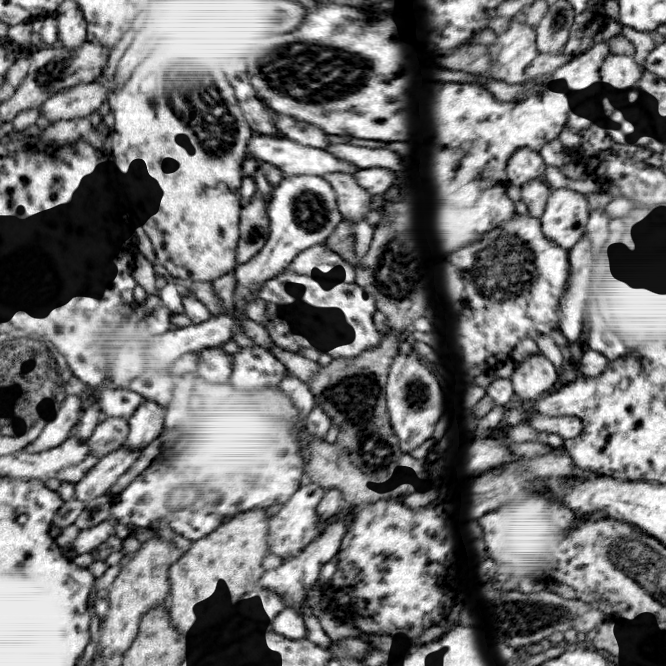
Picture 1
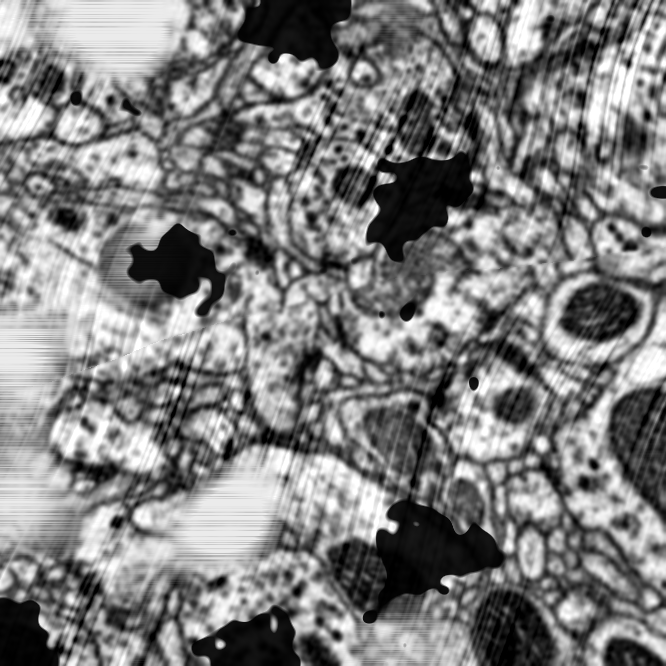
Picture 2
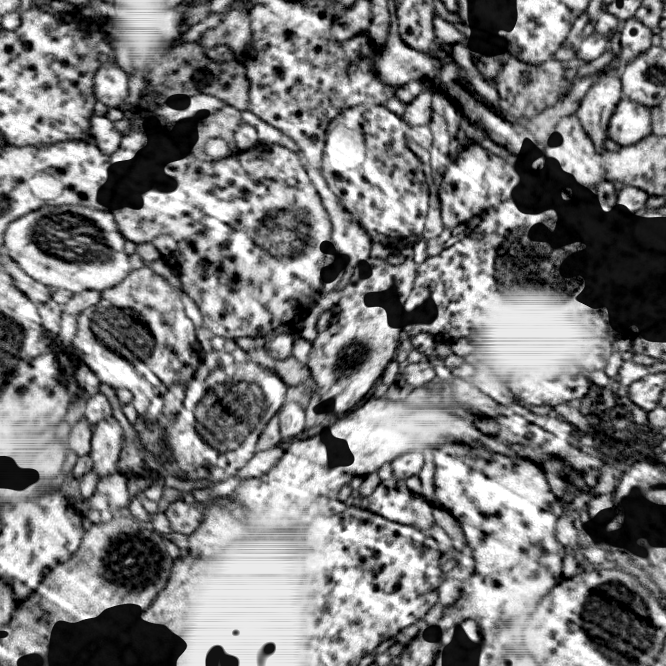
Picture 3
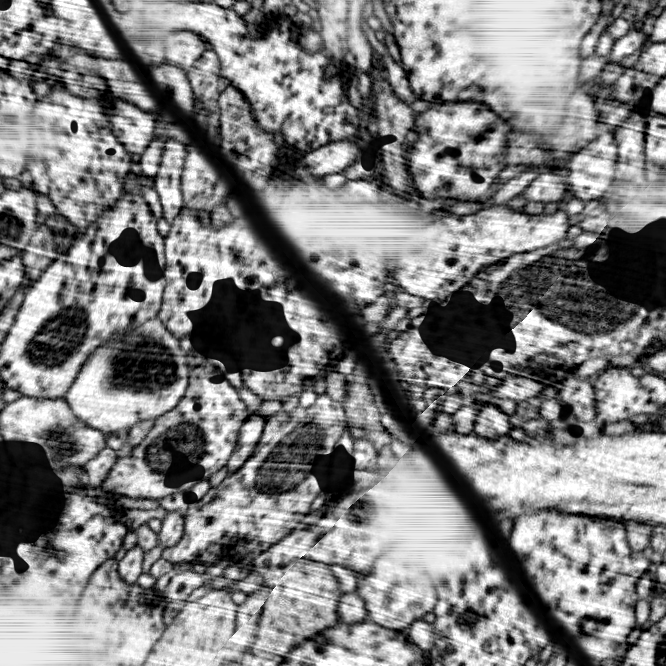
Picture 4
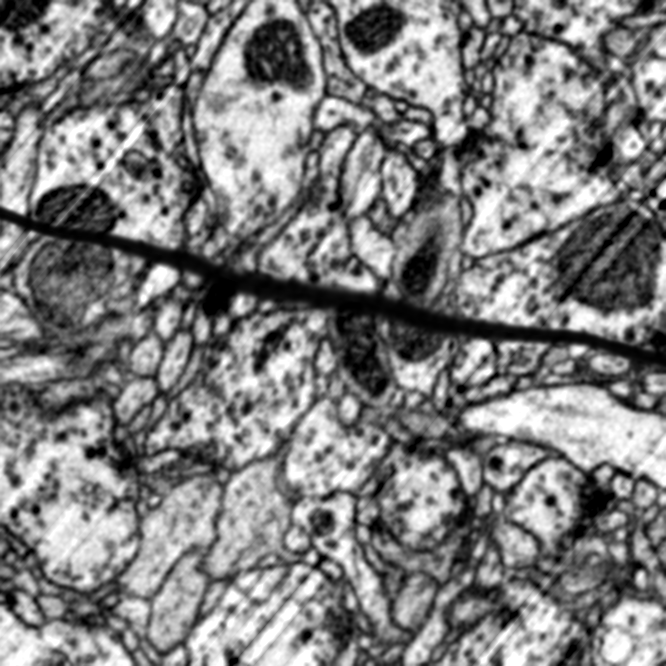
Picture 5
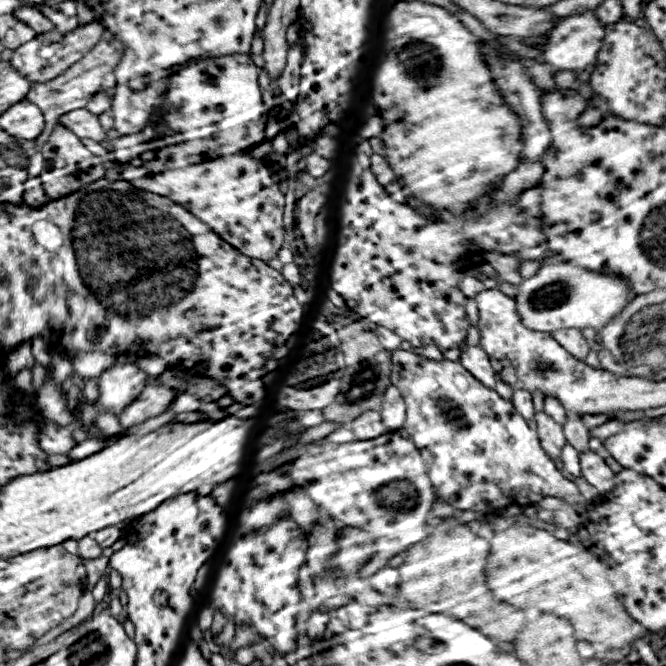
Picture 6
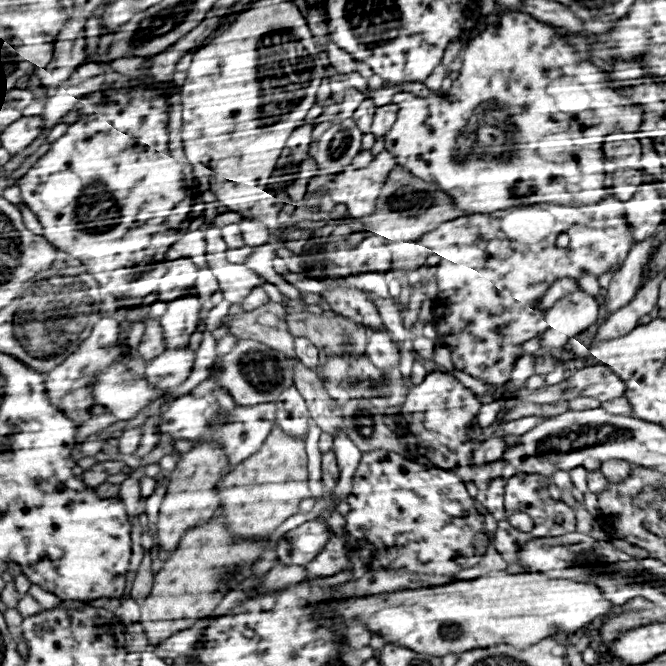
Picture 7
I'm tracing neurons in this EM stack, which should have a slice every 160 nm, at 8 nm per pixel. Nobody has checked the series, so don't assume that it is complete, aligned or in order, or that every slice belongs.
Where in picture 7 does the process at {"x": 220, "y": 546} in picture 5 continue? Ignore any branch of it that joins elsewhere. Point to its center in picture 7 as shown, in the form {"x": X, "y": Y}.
{"x": 261, "y": 494}

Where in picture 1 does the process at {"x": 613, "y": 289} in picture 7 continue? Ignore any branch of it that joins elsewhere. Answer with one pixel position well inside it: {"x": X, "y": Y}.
{"x": 571, "y": 320}

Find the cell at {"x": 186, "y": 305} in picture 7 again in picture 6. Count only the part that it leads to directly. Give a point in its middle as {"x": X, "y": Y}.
{"x": 550, "y": 435}

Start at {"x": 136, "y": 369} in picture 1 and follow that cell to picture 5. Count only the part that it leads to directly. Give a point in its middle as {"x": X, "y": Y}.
{"x": 163, "y": 278}

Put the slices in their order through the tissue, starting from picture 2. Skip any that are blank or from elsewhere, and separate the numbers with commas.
2, 3, 4, 6, 5, 1, 7

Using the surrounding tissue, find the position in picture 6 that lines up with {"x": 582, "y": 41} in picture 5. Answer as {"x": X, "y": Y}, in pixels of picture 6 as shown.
{"x": 173, "y": 45}

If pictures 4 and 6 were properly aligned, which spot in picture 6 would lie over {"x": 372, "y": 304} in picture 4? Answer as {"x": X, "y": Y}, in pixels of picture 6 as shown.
{"x": 305, "y": 256}

